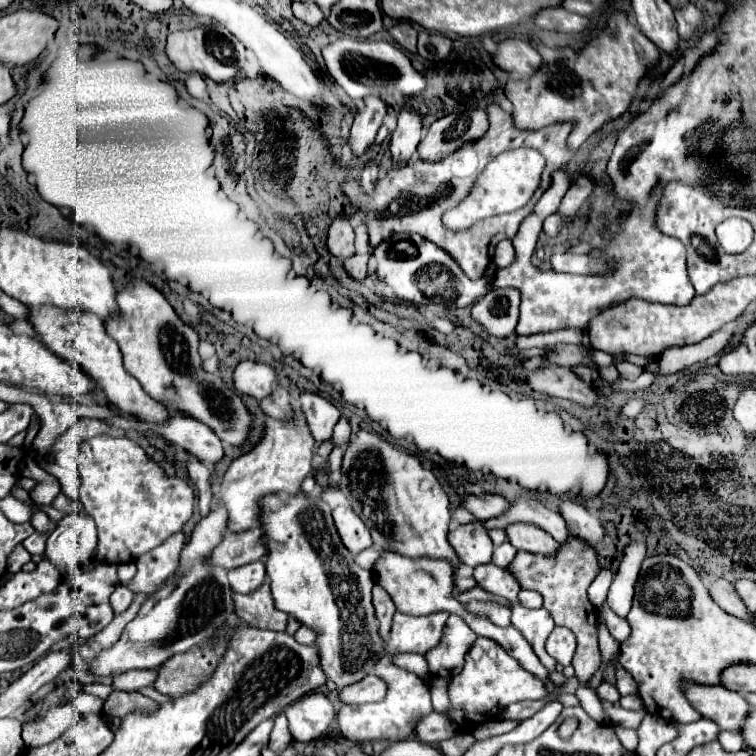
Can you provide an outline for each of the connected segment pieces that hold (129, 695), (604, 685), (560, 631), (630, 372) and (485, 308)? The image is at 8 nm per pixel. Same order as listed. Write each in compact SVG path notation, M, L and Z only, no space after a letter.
M113 690L109 694L109 698L105 700L105 706L103 706L103 712L109 714L109 716L117 716L117 718L123 718L129 710L137 710L137 708L143 708L143 710L149 710L149 708L155 708L157 702L141 696L139 692L121 692L121 690Z
M603 680L603 682L599 684L599 696L601 696L603 700L611 698L613 702L619 702L619 698L621 698L621 694L617 692L617 688L615 688L611 682L607 682L607 680Z
M555 628L547 638L547 652L553 656L561 666L569 666L575 654L575 634L569 628Z
M617 360L617 362L615 362L615 366L617 366L619 374L621 374L623 378L629 378L629 380L635 380L635 378L643 372L643 368L641 368L641 366L635 366L635 364L625 362L625 360Z
M515 288L491 290L483 300L475 302L471 316L493 336L513 336L519 322L519 292Z

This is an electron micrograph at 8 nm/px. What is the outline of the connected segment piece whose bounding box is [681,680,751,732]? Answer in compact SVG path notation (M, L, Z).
M683 682L683 694L689 704L705 718L713 720L719 728L737 732L751 710L749 704L743 700L741 694L723 688L721 684L697 684L697 682Z

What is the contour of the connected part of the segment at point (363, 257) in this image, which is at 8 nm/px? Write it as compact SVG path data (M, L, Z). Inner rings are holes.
M355 254L349 256L343 266L349 272L349 276L353 276L355 280L363 280L367 276L367 262L369 262L369 254Z

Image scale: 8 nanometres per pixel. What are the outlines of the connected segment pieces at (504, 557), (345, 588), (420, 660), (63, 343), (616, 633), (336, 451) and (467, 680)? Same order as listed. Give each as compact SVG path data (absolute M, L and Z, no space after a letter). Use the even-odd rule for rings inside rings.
M508 541L495 548L492 562L500 567L507 567L514 559L517 550Z
M301 492L291 500L279 500L279 496L267 496L263 506L269 510L263 516L265 540L267 540L267 576L271 580L275 608L287 612L291 618L299 620L303 626L317 634L315 646L319 652L321 670L337 688L345 688L359 682L363 676L373 672L375 656L385 656L385 642L379 636L379 622L375 618L375 608L371 602L371 588L375 586L373 574L355 564L353 556L343 548L339 534L335 530L331 508L321 498L307 498Z
M395 654L395 664L411 664L411 672L419 674L421 678L429 676L423 654Z
M31 308L29 320L33 324L33 330L47 344L47 348L59 358L81 366L83 372L103 388L105 398L119 412L125 412L141 422L167 424L169 410L163 408L157 400L151 400L151 396L143 392L139 382L125 372L119 346L111 336L107 336L107 330L97 316L91 316L87 312L59 312L57 308Z
M605 604L601 606L601 610L603 610L603 618L605 618L605 622L607 622L607 628L609 628L611 636L613 636L617 642L623 642L623 640L631 634L631 628L629 628L627 620L619 618L617 614L613 614Z
M334 446L333 450L329 456L329 464L332 474L338 473L341 470L342 459L344 456L344 450L341 447Z
M477 638L477 642L465 656L463 672L449 680L447 694L449 694L449 708L443 714L449 720L453 720L461 732L471 732L479 722L499 714L513 702L545 698L545 688L543 682L527 674L519 666L519 662L515 662L495 640Z

